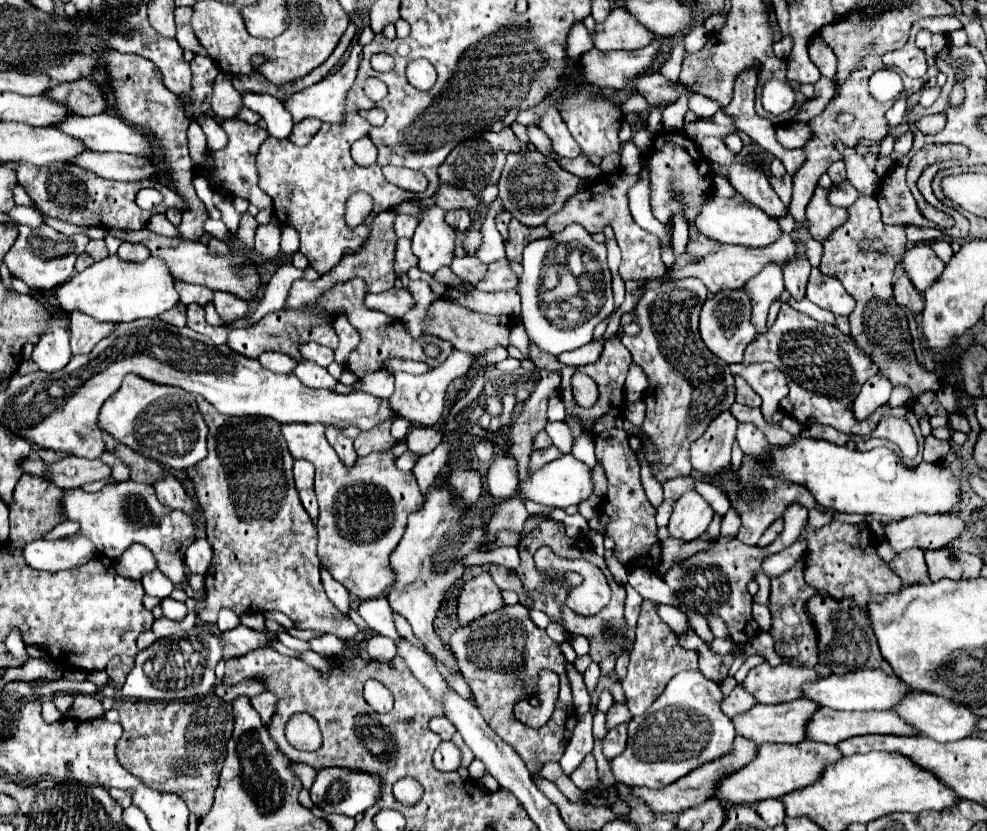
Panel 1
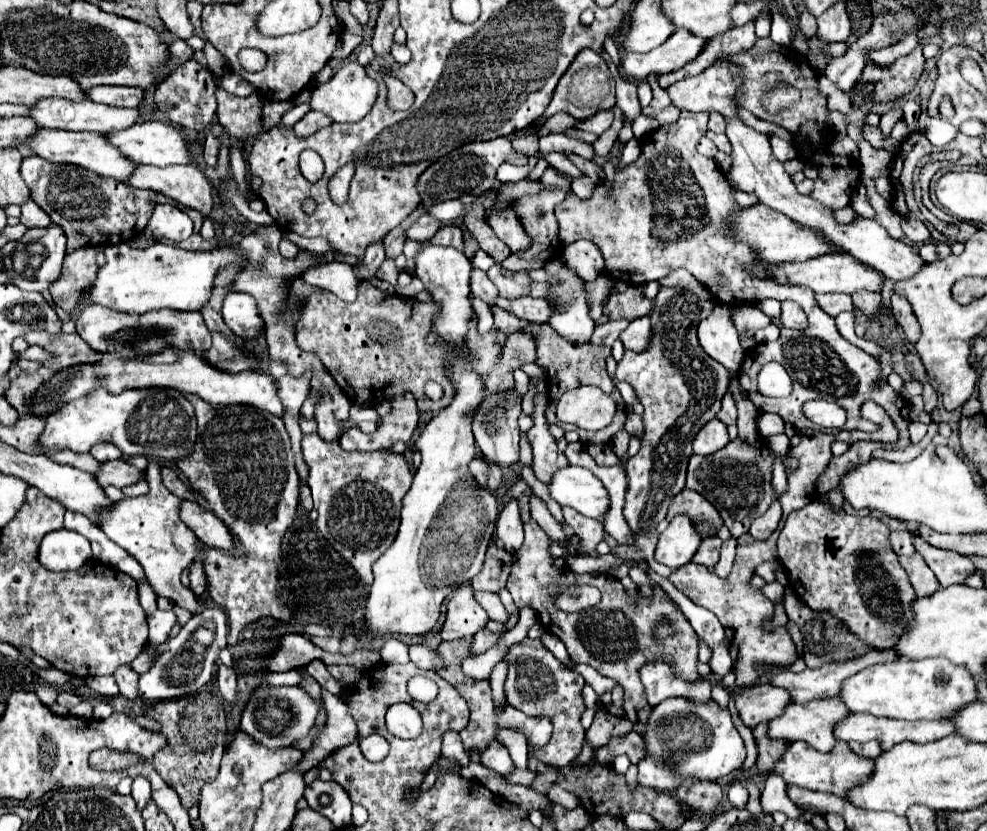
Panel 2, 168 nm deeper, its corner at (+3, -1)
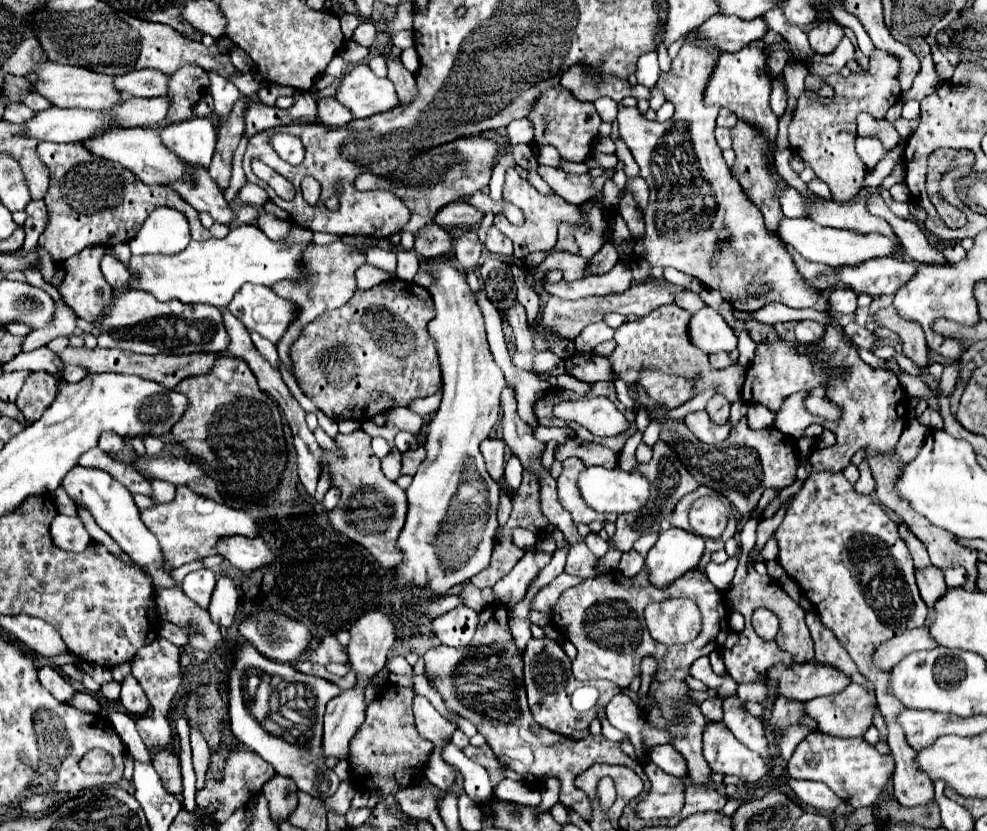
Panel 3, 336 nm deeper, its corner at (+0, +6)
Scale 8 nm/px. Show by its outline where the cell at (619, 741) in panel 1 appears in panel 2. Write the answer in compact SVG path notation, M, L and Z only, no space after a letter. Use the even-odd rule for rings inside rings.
M629 732L623 738L613 738L607 746L603 746L597 754L599 762L611 762L615 756L627 754L633 764L645 758L645 740L637 732Z

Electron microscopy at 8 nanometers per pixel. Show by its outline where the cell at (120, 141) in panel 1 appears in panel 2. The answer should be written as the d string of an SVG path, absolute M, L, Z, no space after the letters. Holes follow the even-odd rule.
M139 122L131 128L107 134L109 142L115 144L125 156L129 156L137 164L151 164L151 166L169 166L169 164L191 164L191 154L189 154L189 144L191 140L181 134L177 128L171 124L163 122Z

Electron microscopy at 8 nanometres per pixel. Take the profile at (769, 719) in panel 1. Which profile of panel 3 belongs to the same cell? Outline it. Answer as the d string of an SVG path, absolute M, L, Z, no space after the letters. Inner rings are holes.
M850 683L840 693L816 697L804 703L804 715L816 721L820 733L832 735L832 737L844 737L844 739L862 737L864 731L872 725L872 713L874 713L874 695L856 683Z

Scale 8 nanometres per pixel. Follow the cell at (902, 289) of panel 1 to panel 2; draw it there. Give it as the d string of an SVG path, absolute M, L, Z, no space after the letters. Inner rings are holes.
M893 294L893 298L891 298L891 312L893 312L897 324L903 328L905 340L909 344L915 344L919 340L919 336L921 336L921 328L919 328L917 318L913 316L913 310L911 310L909 302L905 298L901 298L899 294Z

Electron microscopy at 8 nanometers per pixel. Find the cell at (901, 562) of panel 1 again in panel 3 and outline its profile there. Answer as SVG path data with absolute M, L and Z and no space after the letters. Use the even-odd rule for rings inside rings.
M934 565L918 569L916 571L916 583L918 583L918 589L920 589L920 595L922 595L924 603L930 609L932 609L932 603L936 599L940 599L940 595L944 595L944 591L946 591L944 573Z

